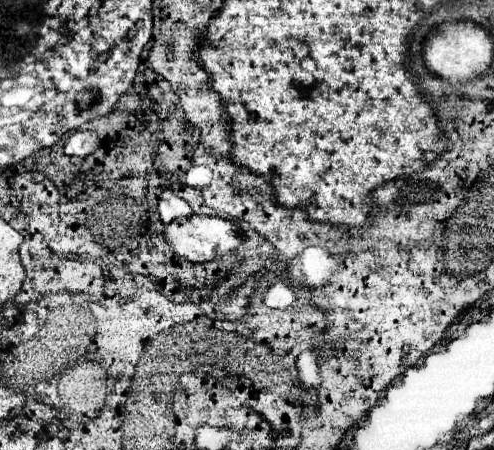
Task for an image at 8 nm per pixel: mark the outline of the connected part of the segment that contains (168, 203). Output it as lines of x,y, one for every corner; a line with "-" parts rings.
166,189
166,191
162,193
160,203
158,203
158,211
160,211
160,219
162,219
164,225
172,223
172,221
178,219
178,217
188,217
188,215
192,215
190,205
188,205
184,199
180,199
178,195
174,195
170,189

